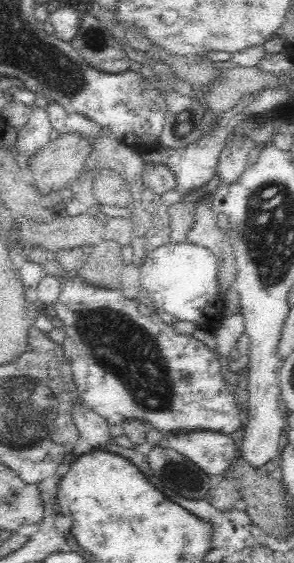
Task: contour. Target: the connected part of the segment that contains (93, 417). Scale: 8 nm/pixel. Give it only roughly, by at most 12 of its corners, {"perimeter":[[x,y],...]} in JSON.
{"perimeter":[[81,400],[71,415],[93,448],[112,441],[107,420]]}

